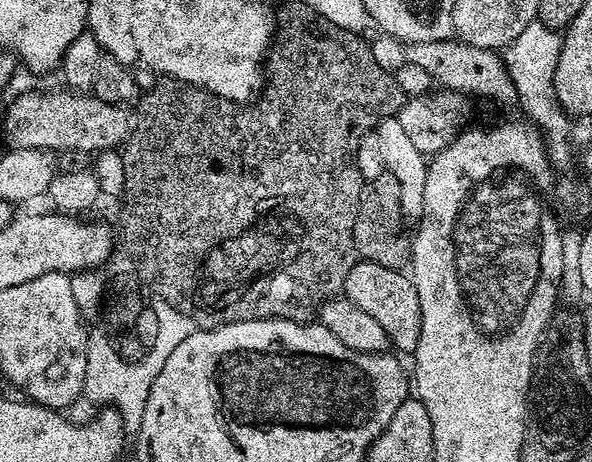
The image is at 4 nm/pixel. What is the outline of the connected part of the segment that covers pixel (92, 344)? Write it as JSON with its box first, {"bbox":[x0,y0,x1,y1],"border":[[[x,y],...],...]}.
{"bbox":[83,295,198,431],"border":[[[152,295],[148,307],[159,320],[159,334],[156,335],[154,344],[145,350],[142,359],[136,362],[124,360],[115,347],[113,339],[111,341],[107,333],[98,327],[99,325],[93,326],[86,337],[83,398],[98,404],[98,407],[111,407],[117,410],[123,425],[130,431],[136,431],[143,421],[148,394],[156,377],[168,363],[169,356],[198,329],[190,316],[176,311],[170,304],[164,303],[164,299],[159,296]]]}

